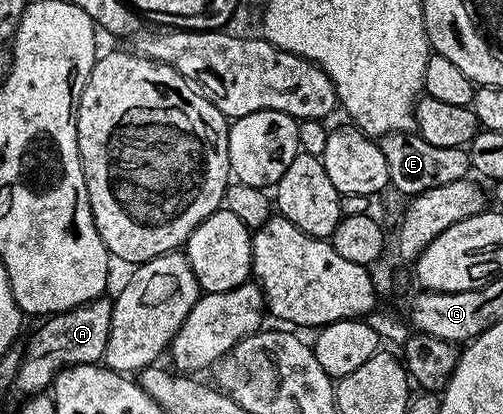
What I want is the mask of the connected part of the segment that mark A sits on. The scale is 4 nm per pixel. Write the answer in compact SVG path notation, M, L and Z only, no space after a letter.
M102 296L82 306L76 306L74 310L68 310L62 314L50 314L45 322L29 338L29 343L23 346L21 363L17 369L16 389L22 390L25 396L36 396L48 391L53 385L53 377L66 366L87 366L97 364L104 359L107 348L107 336L111 332L111 312L113 303L108 297Z

